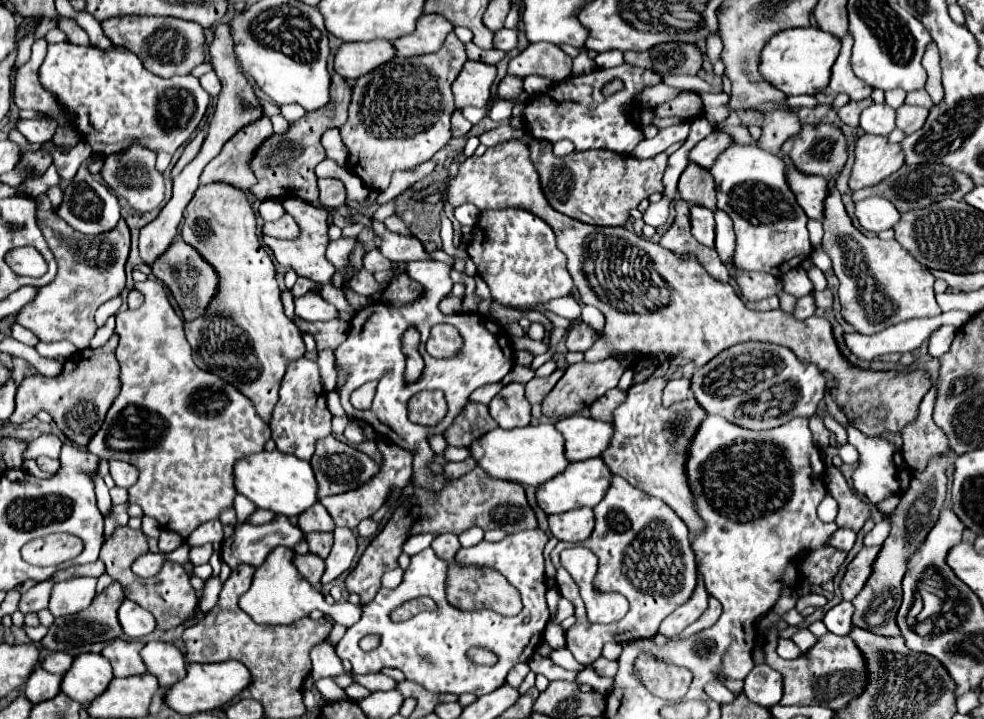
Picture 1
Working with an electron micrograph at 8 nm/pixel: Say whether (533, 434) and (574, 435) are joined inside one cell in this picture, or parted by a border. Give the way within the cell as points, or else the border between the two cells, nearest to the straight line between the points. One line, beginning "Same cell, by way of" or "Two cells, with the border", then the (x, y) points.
Two cells, with the border (555, 421), (555, 427), (557, 427), (557, 429), (562, 433), (562, 436), (565, 438), (565, 457), (566, 460), (569, 460), (570, 462)

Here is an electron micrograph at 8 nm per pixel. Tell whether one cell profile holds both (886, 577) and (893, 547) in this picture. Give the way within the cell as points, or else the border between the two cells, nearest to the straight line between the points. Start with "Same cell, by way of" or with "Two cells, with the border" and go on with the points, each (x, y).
Same cell, by way of (887, 562)

